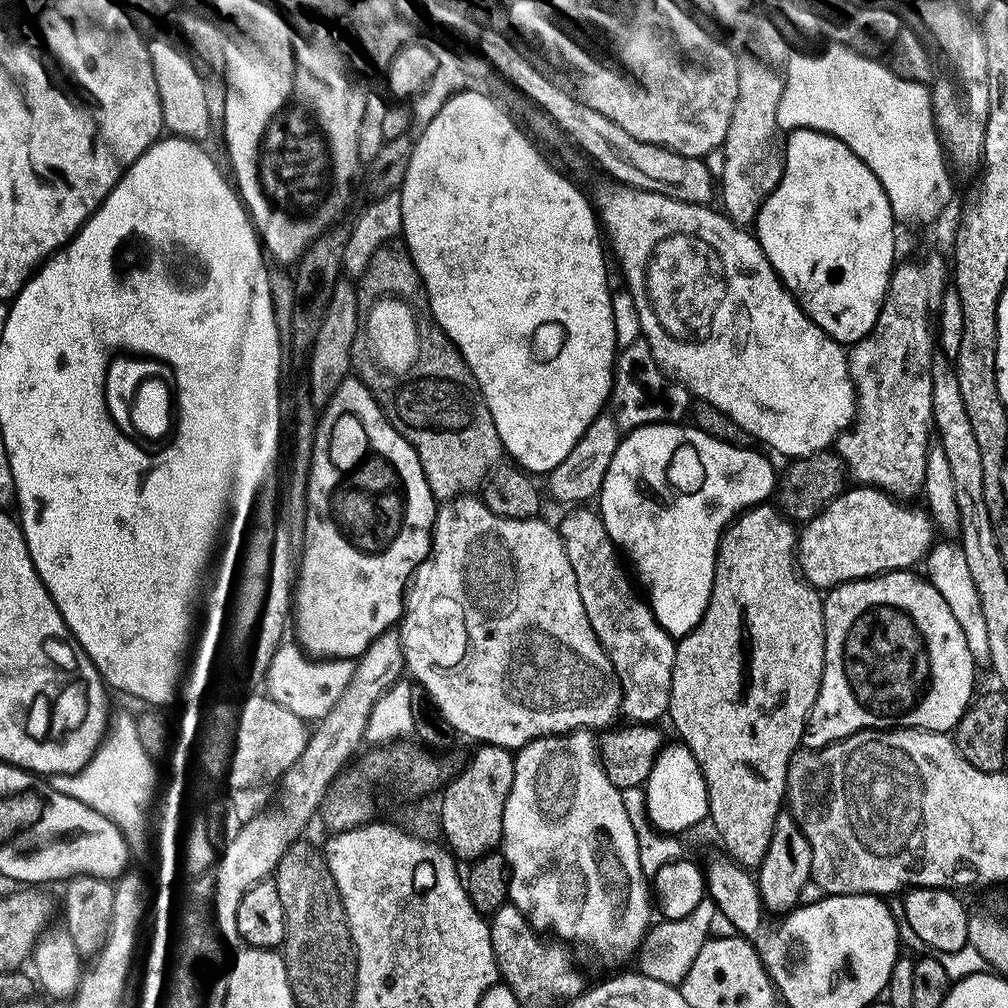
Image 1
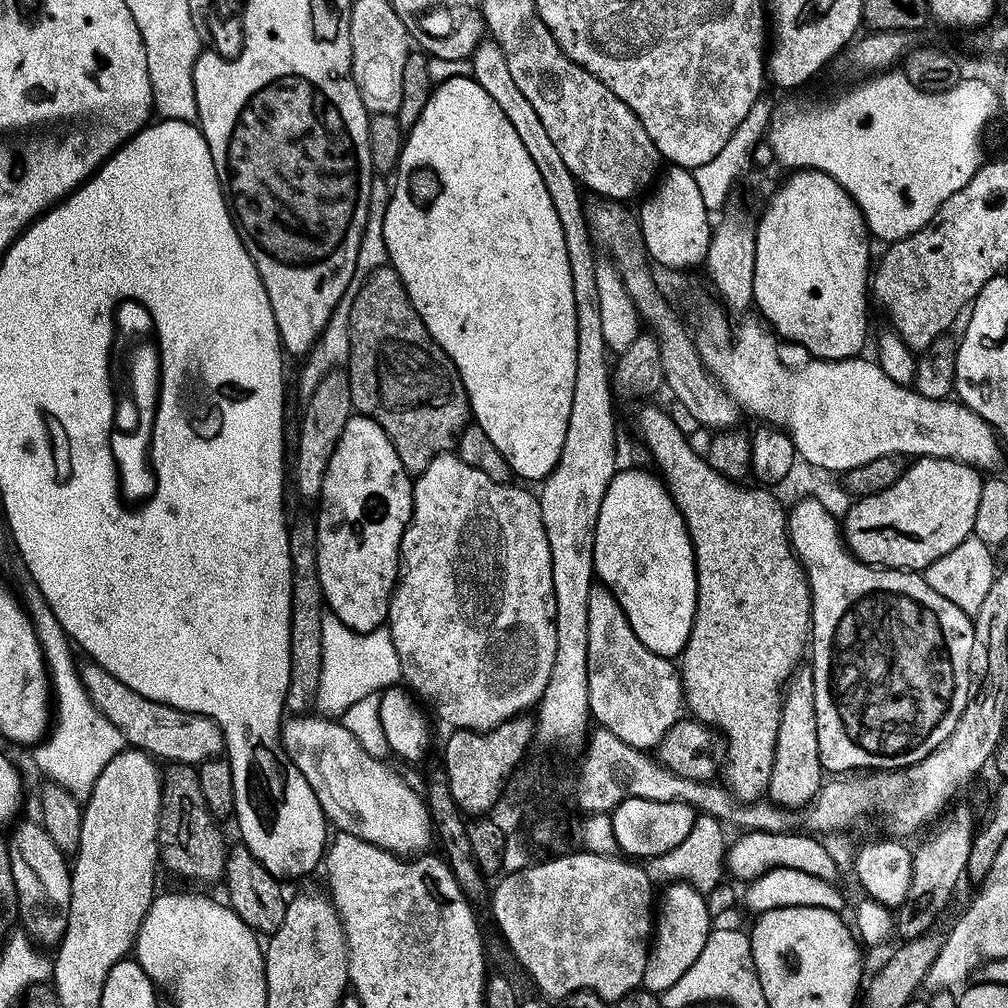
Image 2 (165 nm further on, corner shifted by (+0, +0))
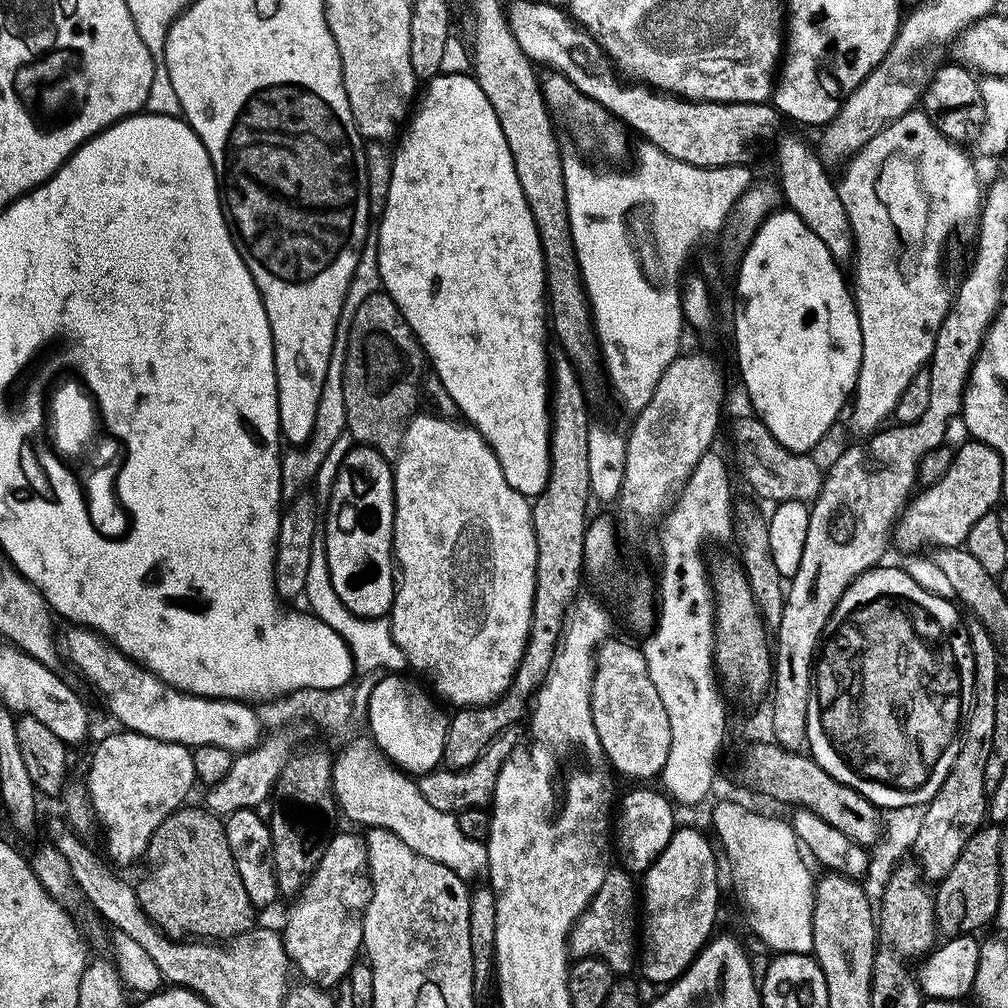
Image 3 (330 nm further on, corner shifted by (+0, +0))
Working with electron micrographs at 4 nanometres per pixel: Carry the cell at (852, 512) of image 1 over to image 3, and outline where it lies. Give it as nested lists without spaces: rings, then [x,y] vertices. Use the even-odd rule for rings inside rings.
[[[981,440],[965,441],[956,448],[954,462],[944,477],[920,490],[924,492],[917,491],[900,513],[894,529],[894,544],[901,548],[901,553],[916,554],[921,551],[919,548],[961,547],[968,539],[970,526],[997,507],[1006,476],[1000,456]]]

